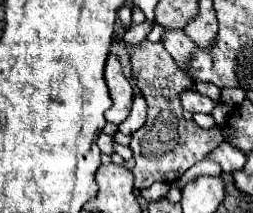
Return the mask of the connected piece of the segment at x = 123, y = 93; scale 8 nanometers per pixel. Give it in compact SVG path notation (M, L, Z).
M110 55L108 61L106 61L106 83L108 83L108 89L110 89L110 97L114 101L112 109L106 111L106 121L114 123L118 127L130 115L134 89L126 81L116 55Z

